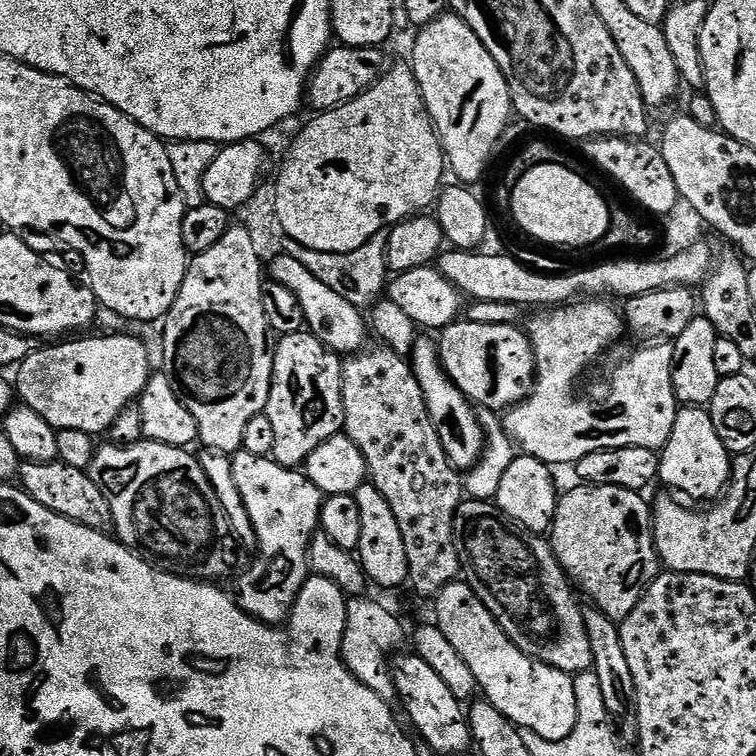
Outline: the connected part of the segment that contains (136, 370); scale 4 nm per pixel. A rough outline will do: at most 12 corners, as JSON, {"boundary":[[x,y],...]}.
{"boundary":[[136,336],[37,347],[14,392],[99,437],[154,367]]}

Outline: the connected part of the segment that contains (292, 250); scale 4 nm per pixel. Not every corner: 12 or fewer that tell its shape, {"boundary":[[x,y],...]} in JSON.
{"boundary":[[389,229],[357,251],[326,254],[285,239],[283,255],[354,307],[388,282]]}

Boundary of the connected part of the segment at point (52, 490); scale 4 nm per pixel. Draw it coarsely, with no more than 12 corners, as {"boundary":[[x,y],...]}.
{"boundary":[[24,462],[18,484],[34,502],[99,532],[110,502],[83,468]]}

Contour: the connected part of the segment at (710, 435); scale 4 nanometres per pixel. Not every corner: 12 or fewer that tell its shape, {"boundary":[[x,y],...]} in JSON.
{"boundary":[[704,406],[677,411],[659,483],[689,501],[723,497],[733,457]]}

